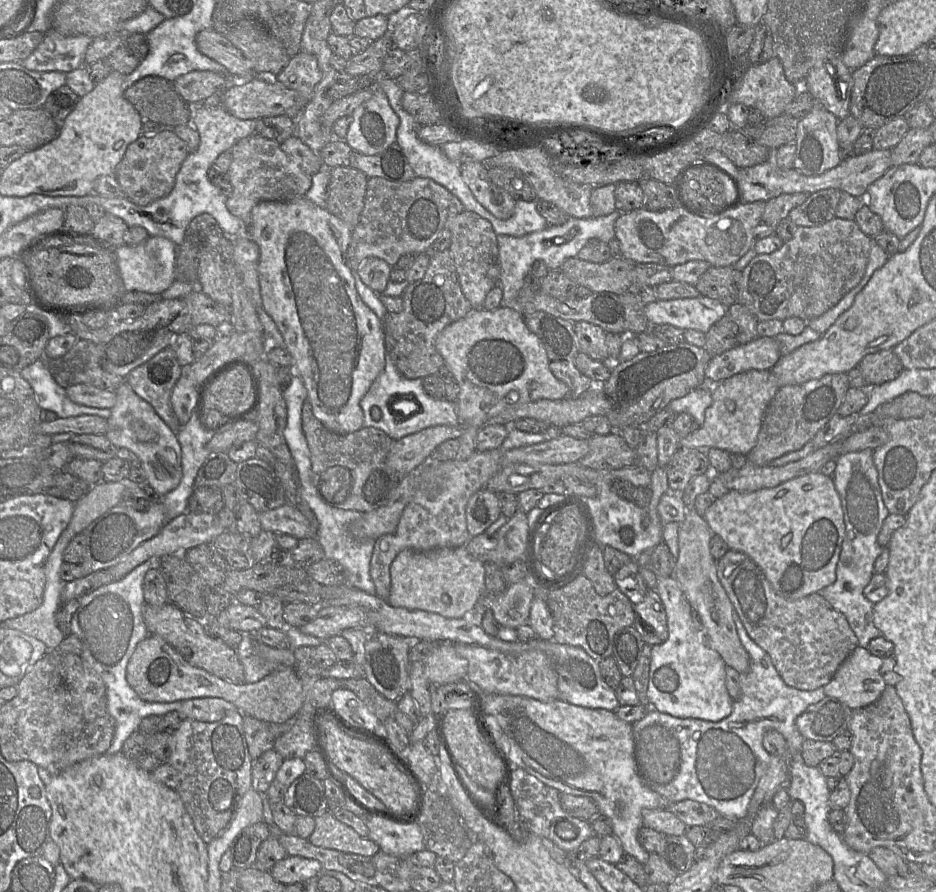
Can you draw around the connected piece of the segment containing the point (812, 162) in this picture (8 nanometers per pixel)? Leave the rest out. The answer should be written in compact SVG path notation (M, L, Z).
M824 108L815 109L799 120L793 169L815 177L841 162L836 132L838 121Z

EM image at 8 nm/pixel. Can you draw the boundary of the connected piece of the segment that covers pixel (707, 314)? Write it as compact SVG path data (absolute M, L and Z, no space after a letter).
M699 295L696 298L659 300L645 304L644 313L650 324L670 324L683 330L707 333L727 313L719 301Z

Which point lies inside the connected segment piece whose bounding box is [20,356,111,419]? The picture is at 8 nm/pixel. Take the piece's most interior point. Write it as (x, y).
(50, 395)

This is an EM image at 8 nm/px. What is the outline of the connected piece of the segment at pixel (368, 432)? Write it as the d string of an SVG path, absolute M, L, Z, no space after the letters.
M308 399L302 406L302 429L311 453L313 484L326 504L365 513L389 501L402 479L386 463L396 440L375 427L362 427L347 434L330 431L315 417Z

